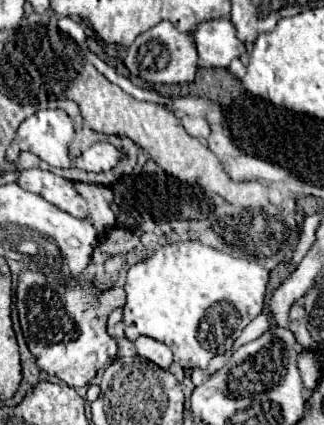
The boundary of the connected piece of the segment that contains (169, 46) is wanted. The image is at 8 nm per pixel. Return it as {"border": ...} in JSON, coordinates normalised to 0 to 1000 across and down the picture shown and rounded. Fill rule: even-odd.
{"border":[[[494,52],[414,94],[414,104],[395,113],[395,132],[389,132],[383,151],[401,165],[401,174],[432,179],[451,193],[556,198],[556,193],[599,188],[605,141],[611,141],[611,127],[605,127],[593,85],[549,75],[525,52]]]}

